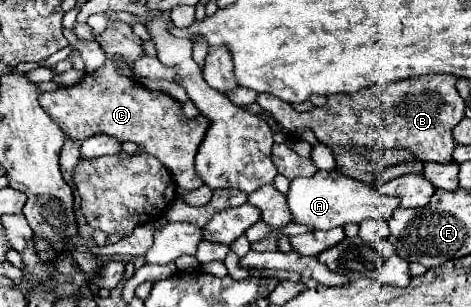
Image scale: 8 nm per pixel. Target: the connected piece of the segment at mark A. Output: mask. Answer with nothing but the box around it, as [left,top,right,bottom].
[286,171,398,229]

